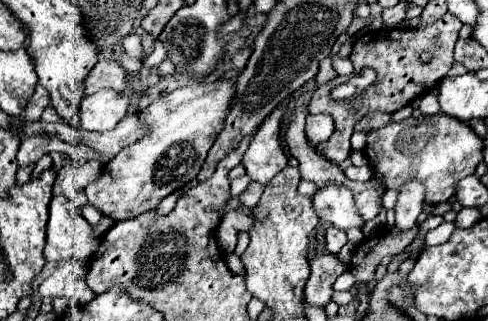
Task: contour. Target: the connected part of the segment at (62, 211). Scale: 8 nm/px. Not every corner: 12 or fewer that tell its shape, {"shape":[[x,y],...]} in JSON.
{"shape":[[66,195],[50,201],[46,261],[88,261],[100,239]]}

